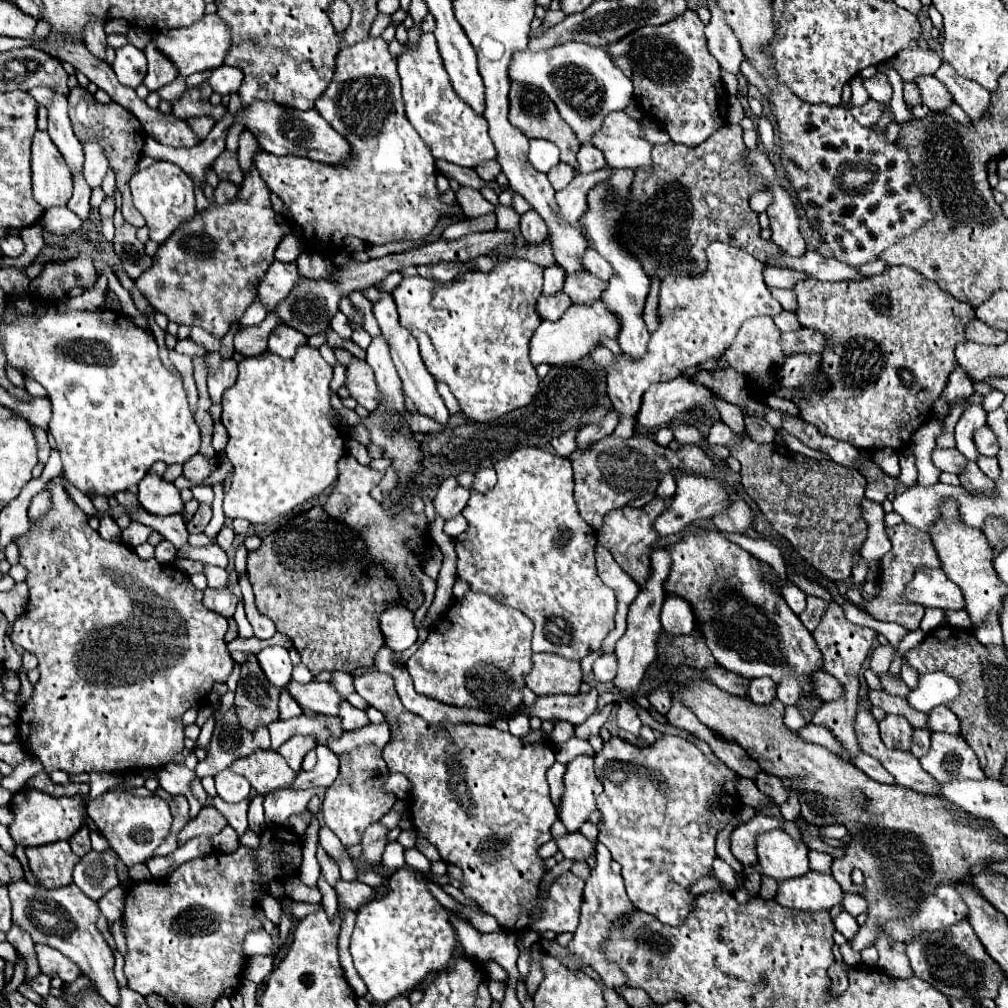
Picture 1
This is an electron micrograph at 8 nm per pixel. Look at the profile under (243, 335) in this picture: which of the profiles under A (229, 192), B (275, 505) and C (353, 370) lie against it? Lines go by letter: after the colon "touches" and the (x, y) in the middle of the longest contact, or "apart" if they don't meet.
A: apart
B: touches (252, 356)
C: apart

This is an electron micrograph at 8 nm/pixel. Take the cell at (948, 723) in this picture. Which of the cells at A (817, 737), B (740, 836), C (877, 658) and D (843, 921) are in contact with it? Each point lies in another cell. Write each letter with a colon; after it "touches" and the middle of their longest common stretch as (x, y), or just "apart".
A: apart
B: apart
C: apart
D: apart

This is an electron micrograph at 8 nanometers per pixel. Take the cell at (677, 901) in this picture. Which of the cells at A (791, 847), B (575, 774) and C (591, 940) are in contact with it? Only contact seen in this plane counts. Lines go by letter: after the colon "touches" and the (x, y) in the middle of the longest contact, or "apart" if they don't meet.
A: apart
B: touches (599, 781)
C: touches (626, 891)

